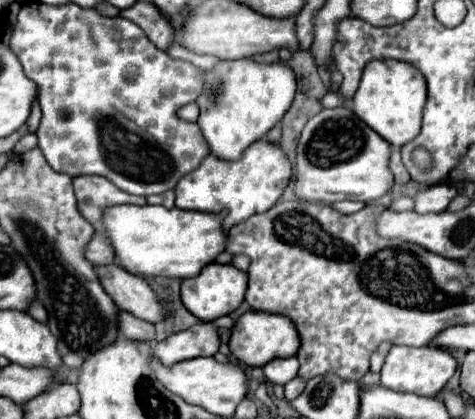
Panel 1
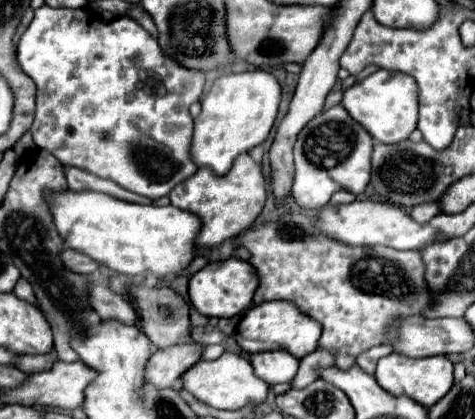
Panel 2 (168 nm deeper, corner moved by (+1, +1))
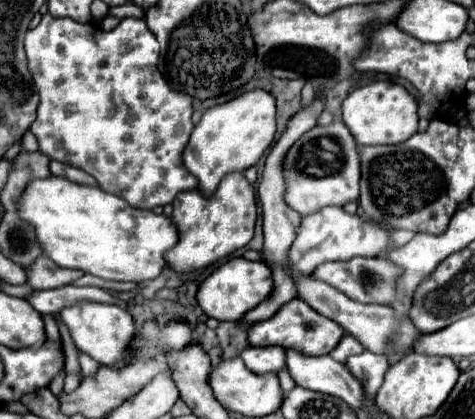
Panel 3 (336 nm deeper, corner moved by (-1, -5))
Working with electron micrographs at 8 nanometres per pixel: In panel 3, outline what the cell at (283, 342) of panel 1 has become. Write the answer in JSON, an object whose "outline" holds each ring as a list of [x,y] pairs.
{"outline":[[[295,297],[289,303],[285,303],[273,317],[253,323],[253,327],[249,329],[247,341],[251,347],[279,345],[283,349],[293,349],[303,355],[325,355],[331,351],[333,345],[339,343],[343,333],[345,331],[337,323],[333,323],[331,319],[325,319],[323,315],[313,311],[303,299]]]}

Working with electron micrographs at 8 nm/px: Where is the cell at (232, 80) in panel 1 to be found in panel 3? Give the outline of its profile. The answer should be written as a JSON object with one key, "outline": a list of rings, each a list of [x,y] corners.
{"outline":[[[253,89],[233,97],[221,105],[209,107],[195,125],[191,139],[183,151],[183,163],[189,173],[199,179],[199,189],[213,195],[219,181],[233,173],[255,165],[275,137],[275,97],[263,89]]]}

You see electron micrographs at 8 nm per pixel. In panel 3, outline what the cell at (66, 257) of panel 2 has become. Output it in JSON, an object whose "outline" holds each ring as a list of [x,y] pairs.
{"outline":[[[41,257],[37,263],[33,263],[33,267],[27,269],[27,283],[33,289],[57,289],[77,281],[83,275],[85,273],[79,269],[65,269],[55,265],[49,257]]]}

